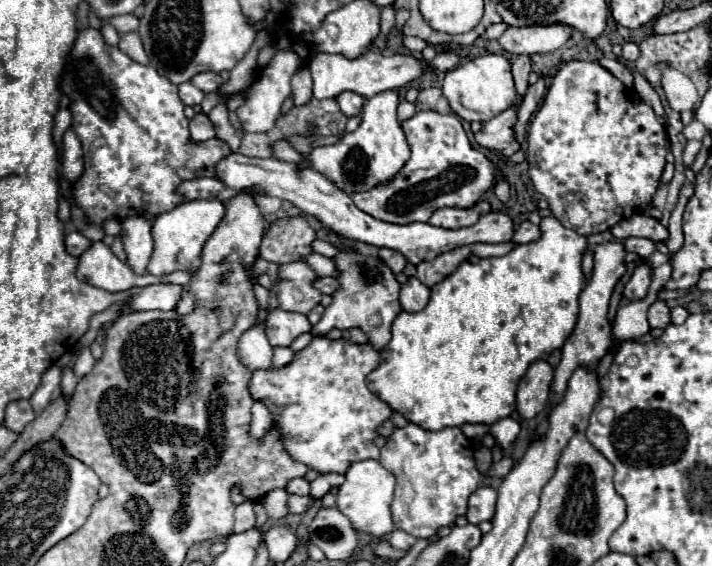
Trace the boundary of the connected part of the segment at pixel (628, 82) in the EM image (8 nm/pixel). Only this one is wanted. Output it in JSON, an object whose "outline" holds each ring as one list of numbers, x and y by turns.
{"outline":[[602,57,602,59,598,59,598,63,600,63,606,71,610,71,614,77,618,77,626,87,632,87,632,83,634,83,632,73,630,73,630,69,628,69,620,59,608,59,608,57]]}

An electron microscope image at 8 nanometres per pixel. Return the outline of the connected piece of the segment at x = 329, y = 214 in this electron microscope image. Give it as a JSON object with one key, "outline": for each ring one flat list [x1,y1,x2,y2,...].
{"outline":[[230,153,228,157,220,159,216,163,216,179,234,189,234,191,248,191,268,197,278,197,294,203,300,207,306,215,314,215,318,221,322,221,326,227,330,227,334,233,370,243,376,247,388,247,406,257,406,261,418,265,422,261,432,261,434,257,458,247,458,245,470,245,470,243,506,243,512,239,514,227,512,219,506,213,484,213,474,225,466,229,434,229,430,223,408,223,408,225,394,225,386,221,378,221,370,217,368,213,362,213,346,195,342,189,338,189,330,179,326,179,322,173,318,173,312,167,296,167,296,163,286,163,280,159,256,159,246,157,240,153]]}

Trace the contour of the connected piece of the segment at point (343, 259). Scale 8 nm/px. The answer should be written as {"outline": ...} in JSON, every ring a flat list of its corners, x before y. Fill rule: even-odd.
{"outline":[[350,247,340,251,334,257,338,271,340,271,340,289,338,293,332,295,332,303,326,307,322,319,312,325,312,335,326,335,330,329,350,329,350,327,360,327,368,339,370,345,376,351,382,351,388,345,391,339,390,325,396,319,396,315,402,311,400,303,398,303,398,291,400,285,394,277,394,273,390,273,390,269,386,269,386,265,382,265,382,261,378,261,376,255,368,255,368,253,358,253,358,247]]}

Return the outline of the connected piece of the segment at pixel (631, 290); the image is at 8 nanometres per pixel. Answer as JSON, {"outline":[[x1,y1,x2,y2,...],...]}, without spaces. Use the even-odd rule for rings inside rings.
{"outline":[[650,265,636,267,632,279,624,287,624,297,628,301,638,301,638,291,648,291,650,281,652,281,652,267]]}

